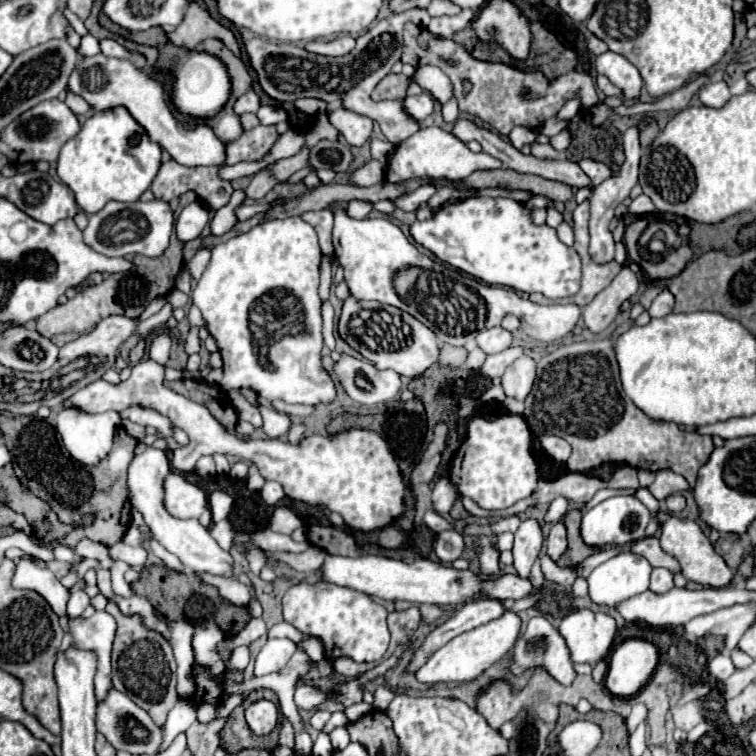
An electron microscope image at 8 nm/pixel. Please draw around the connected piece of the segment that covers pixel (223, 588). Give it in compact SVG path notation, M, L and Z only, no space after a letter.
M198 573L200 579L204 583L216 585L220 589L220 595L228 601L232 601L238 607L246 607L250 603L250 593L246 589L246 585L242 585L238 579L222 579L222 577L214 577L214 575L206 575L206 573Z

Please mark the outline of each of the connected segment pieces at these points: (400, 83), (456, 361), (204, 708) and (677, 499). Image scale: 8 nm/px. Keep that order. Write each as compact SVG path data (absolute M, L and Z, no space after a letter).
M388 73L372 91L372 99L374 101L382 101L382 99L404 99L406 97L406 89L410 85L412 79L408 79L406 75L394 75Z
M442 345L440 347L440 365L448 367L462 367L466 361L466 349L464 347L452 347L452 345Z
M202 701L202 705L200 705L200 721L202 721L202 723L208 723L208 721L212 721L216 715L218 715L218 705L216 705L216 703L204 703L204 701Z
M676 493L676 495L666 497L666 507L668 507L670 513L680 513L680 511L686 507L686 499L684 499L684 495Z

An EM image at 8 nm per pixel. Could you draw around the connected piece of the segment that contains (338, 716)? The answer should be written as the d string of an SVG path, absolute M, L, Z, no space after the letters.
M336 711L336 713L332 713L332 717L330 717L330 721L326 723L324 731L330 733L332 729L336 729L336 727L344 727L344 725L348 725L348 723L350 723L350 721L348 721L346 713L344 713L344 711Z

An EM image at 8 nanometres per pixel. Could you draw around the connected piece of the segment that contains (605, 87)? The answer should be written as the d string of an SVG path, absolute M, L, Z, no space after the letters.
M598 75L598 89L606 95L606 97L622 97L622 91L618 87L614 87L606 77Z

